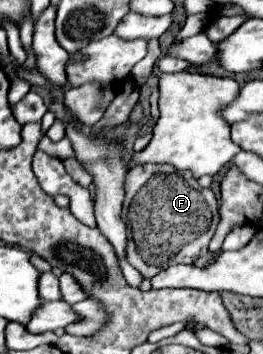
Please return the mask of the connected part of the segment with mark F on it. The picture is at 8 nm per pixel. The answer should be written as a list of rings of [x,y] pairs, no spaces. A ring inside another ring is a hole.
[[[143,164],[127,172],[123,218],[129,226],[131,242],[137,244],[129,244],[129,264],[143,276],[153,278],[169,264],[193,264],[201,252],[207,250],[219,224],[219,210],[215,194],[201,192],[197,180],[193,180],[191,174],[175,174],[169,164]],[[139,192],[143,192],[143,196]],[[161,224],[169,226],[163,228]]]

